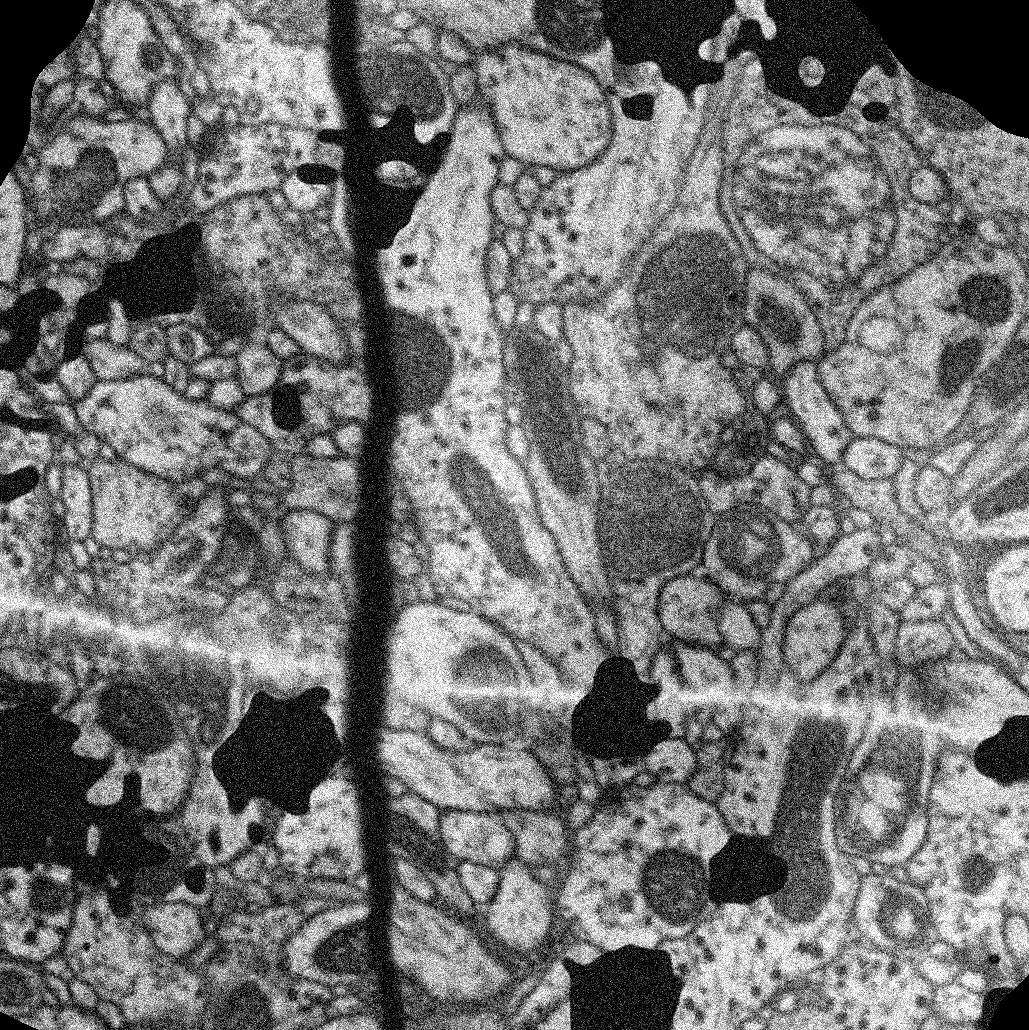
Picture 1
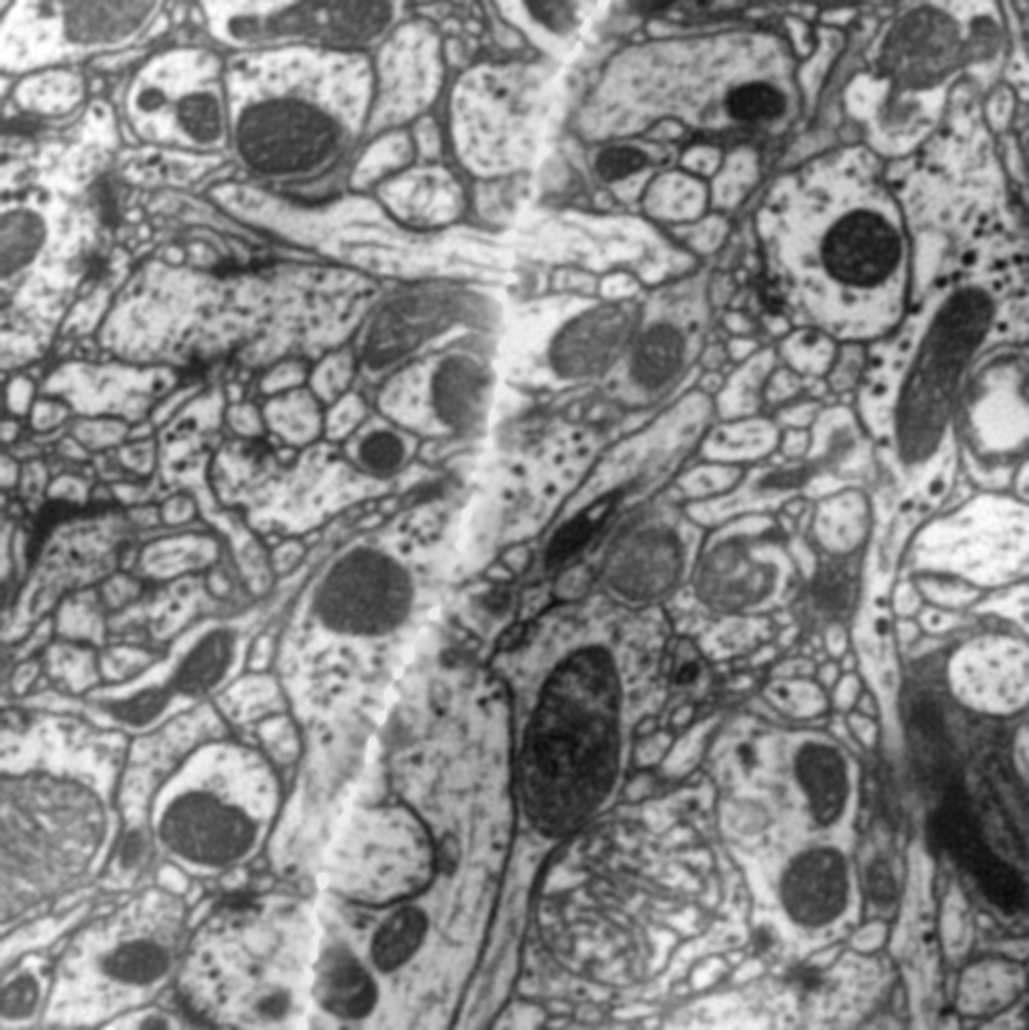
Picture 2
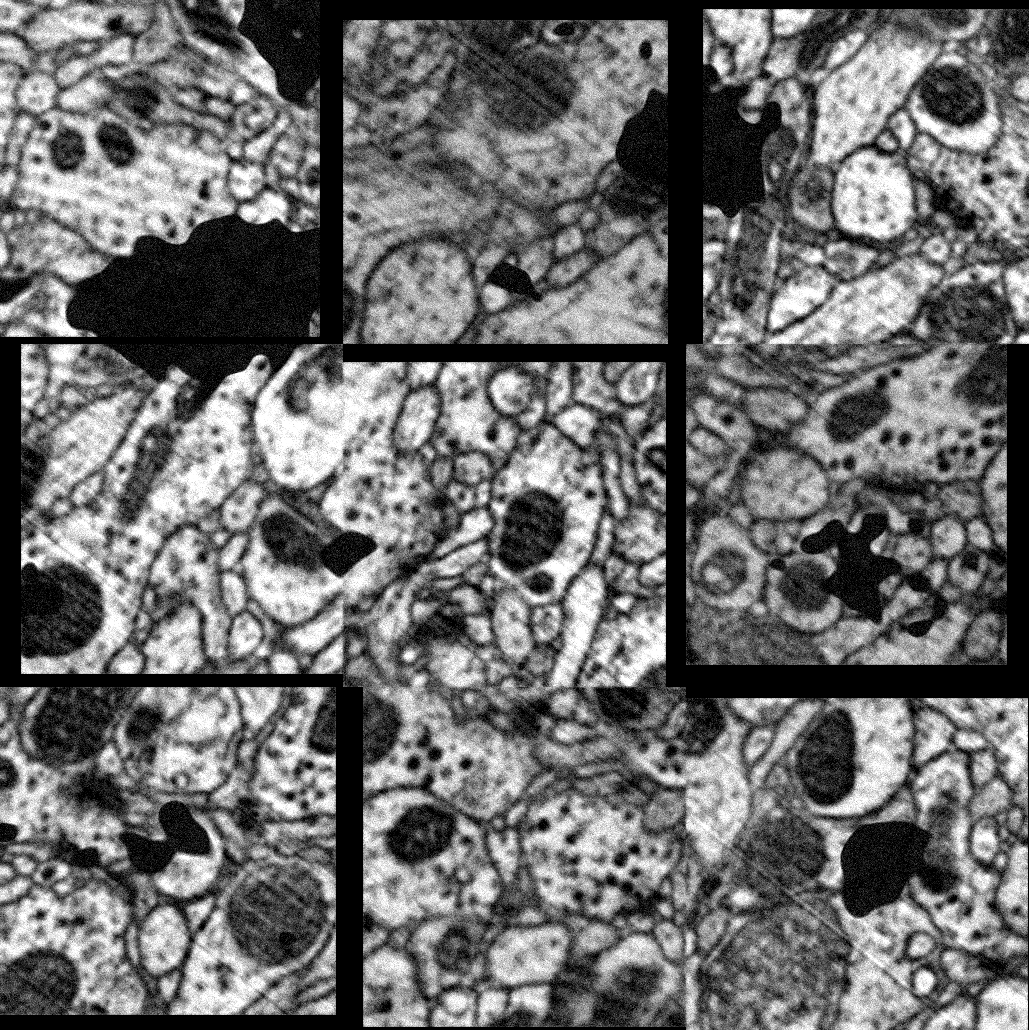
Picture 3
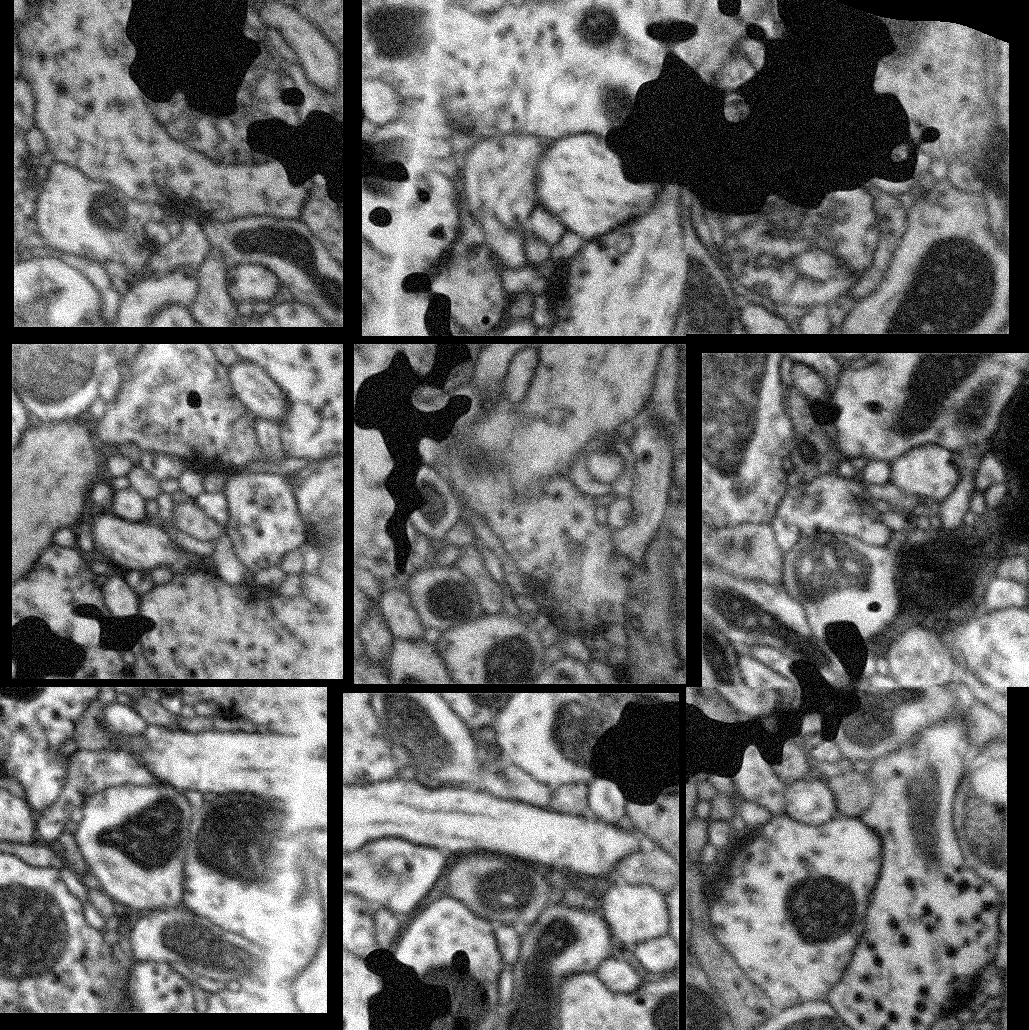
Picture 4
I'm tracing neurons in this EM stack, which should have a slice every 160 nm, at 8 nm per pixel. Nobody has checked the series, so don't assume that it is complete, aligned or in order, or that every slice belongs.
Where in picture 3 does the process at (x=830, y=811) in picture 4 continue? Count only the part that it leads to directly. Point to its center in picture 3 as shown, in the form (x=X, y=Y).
(x=948, y=537)

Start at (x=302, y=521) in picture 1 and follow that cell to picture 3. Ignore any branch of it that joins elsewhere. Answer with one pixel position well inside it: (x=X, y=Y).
(x=341, y=652)

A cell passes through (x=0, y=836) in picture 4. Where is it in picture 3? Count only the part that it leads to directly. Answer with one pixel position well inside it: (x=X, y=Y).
(x=163, y=940)

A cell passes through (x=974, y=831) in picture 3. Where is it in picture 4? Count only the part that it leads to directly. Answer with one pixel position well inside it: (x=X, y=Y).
(x=251, y=281)

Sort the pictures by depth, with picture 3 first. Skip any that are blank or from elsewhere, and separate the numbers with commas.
3, 1, 2, 4

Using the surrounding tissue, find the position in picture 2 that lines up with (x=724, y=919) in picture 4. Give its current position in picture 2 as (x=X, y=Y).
(x=777, y=215)

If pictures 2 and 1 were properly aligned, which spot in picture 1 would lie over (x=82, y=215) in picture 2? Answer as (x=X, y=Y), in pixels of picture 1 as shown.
(x=19, y=554)

